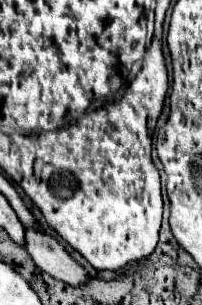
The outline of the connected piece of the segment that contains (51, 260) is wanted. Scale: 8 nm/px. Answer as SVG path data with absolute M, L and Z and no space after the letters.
M25 227L23 247L39 269L63 283L81 285L85 283L85 279L89 279L87 271L63 249L63 245L55 237L49 237L47 233L41 233L33 227Z

